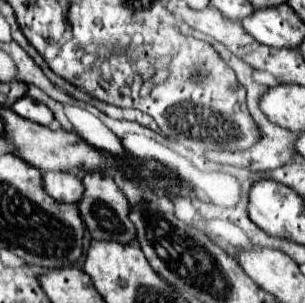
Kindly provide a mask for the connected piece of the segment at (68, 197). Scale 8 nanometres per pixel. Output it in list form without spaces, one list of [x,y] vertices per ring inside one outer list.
[[[44,173],[44,189],[56,201],[76,203],[82,197],[82,179],[74,173]]]

